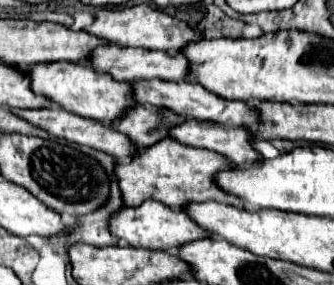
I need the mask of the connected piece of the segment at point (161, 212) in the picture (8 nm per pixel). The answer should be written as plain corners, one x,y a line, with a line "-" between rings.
142,202
142,206
136,208
128,208
122,206
120,210
116,210
110,220
108,220
108,230
112,236
126,240
132,246
140,246
140,248
150,248
150,250
164,250
164,252
172,252
178,246
198,240
198,238
206,238
208,234
190,220
190,216
186,212
176,212
170,210
168,206
162,206
162,202

